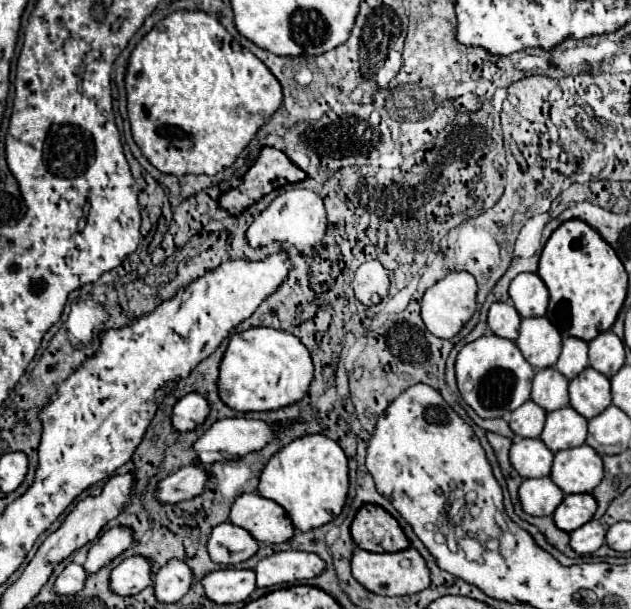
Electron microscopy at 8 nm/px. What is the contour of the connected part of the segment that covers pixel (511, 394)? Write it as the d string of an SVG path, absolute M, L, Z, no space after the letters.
M483 335L473 343L467 343L457 355L457 385L463 399L475 409L477 415L491 419L491 417L505 417L507 413L521 407L531 395L531 379L535 369L527 363L515 341L503 339L497 335Z

